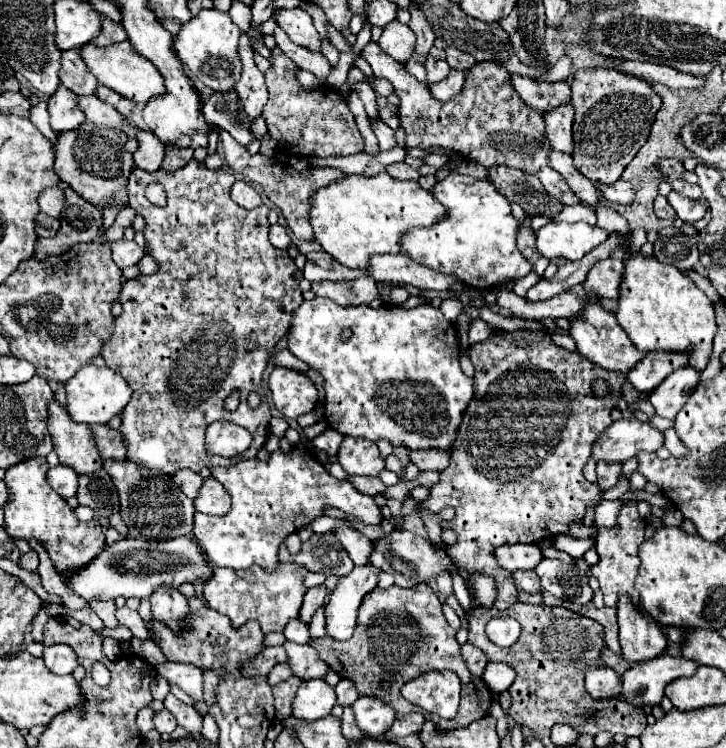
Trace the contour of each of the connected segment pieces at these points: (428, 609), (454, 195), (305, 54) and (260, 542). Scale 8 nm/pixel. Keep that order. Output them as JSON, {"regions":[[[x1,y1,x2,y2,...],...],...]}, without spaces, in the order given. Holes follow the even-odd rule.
{"regions":[[[420,582,414,588,400,588,400,586,374,588,362,600,362,606,358,612,358,626,350,640,338,642,338,640,332,640,330,636,324,636,318,640,310,640,310,644,318,650,320,658,334,672,338,672,342,678,354,680,360,696,378,694,380,698,390,702,398,714,408,714,408,710,410,710,408,706,412,706,400,694,400,688,404,686,404,676,416,678,422,672,432,672,432,670,456,672,462,682,462,700,460,700,460,710,452,720,432,716,430,712,426,712,422,708,414,708,416,712,424,714,424,718,432,720,436,726,440,724,444,730,468,726,474,720,484,718,492,706,492,696,490,696,488,686,484,684,482,678,476,678,474,674,470,674,466,662,462,660,460,644,456,642,456,632,454,632,454,628,450,628,450,624,446,622,446,618,442,614,442,602,434,594,434,590,424,582],[386,674,396,680,396,694,390,694,390,690,388,690,388,696,386,696,386,692,382,696,382,690,378,690,378,692,374,690,376,678,382,678],[466,686,474,686,474,692,466,692]],[[450,174,446,180,440,180,432,188,432,194,448,208,448,218,446,218,446,222,440,222,430,228,412,228,408,232,408,236,402,238,402,254,408,254,416,262,426,264,434,270,440,268,440,272,444,272,444,274,454,274,464,284,468,284,472,288,480,288,480,290,486,290,490,286,498,286,506,280,524,278,532,270,530,262,516,248,518,222,510,212,510,204,494,188,492,182,478,180,478,178,464,176,464,174]],[[276,28,272,36,274,36,278,48,280,48,296,66,300,66,300,68,312,72,320,82,324,82,324,80,328,78,328,74,330,74,330,64,328,64,328,60,326,60,322,54,314,54,314,52,310,52,310,50,298,46,298,44,294,44,282,28]],[[292,446,290,450,282,452,276,450,270,454,268,462,260,460,240,460,234,466,220,466,220,468,210,468,212,476,224,484,224,488,232,496,232,510,226,516,213,516,195,512,193,535,200,540,202,548,206,550,210,562,214,566,228,566,234,570,246,570,252,564,262,566,264,570,274,570,274,564,278,562,278,546,280,542,290,534,302,528,302,524,312,522,316,516,322,516,324,506,334,506,342,510,346,516,356,516,364,524,378,524,382,522,382,512,376,506,374,498,368,494,362,494,356,490,348,480,336,480,326,472,326,468,316,460,312,448,300,448]]]}

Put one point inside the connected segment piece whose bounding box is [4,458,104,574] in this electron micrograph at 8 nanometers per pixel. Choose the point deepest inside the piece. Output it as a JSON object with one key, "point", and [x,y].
{"point":[33,510]}

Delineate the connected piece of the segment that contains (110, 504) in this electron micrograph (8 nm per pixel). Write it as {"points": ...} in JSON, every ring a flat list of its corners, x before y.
{"points":[[104,468,102,472,80,476,76,500,82,506,90,506,98,518,108,518,120,508,118,492]]}

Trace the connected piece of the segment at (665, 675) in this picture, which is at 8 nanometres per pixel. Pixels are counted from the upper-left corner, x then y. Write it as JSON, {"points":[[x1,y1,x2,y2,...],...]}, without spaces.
{"points":[[662,654,646,664,634,664,622,676,622,696,638,706,660,704,664,686,676,678,692,676,696,668,698,662,672,654]]}

